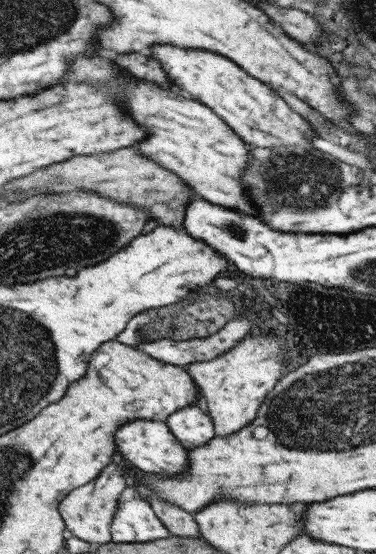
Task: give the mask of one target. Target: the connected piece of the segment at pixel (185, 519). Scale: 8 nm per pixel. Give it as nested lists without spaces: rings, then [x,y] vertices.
[[[152,493],[149,505],[154,510],[156,517],[164,523],[164,527],[170,531],[172,536],[199,537],[200,527],[194,521],[194,514],[178,508],[176,505],[163,501]]]

